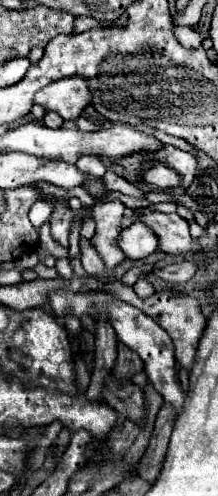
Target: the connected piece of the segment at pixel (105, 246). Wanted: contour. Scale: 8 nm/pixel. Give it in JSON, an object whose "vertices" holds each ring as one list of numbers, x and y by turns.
{"vertices":[[120,201,94,203,92,207,82,207,78,211,80,219,90,217,96,223,96,251,104,259,106,269,114,269,124,261,124,253,116,247,116,237,122,231,120,221,124,217,124,211,126,207]]}

